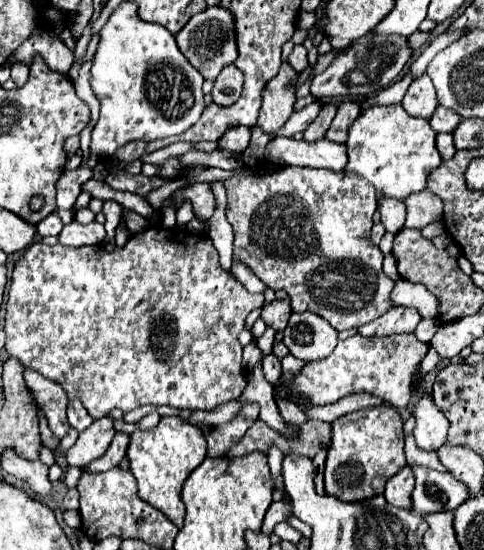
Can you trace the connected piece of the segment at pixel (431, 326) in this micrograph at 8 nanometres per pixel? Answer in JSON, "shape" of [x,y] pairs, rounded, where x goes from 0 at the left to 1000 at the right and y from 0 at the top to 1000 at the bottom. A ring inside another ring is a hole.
{"shape":[[[872,580],[864,589],[855,605],[860,613],[876,624],[888,624],[890,616],[899,609],[907,591],[911,591],[905,580]]]}

